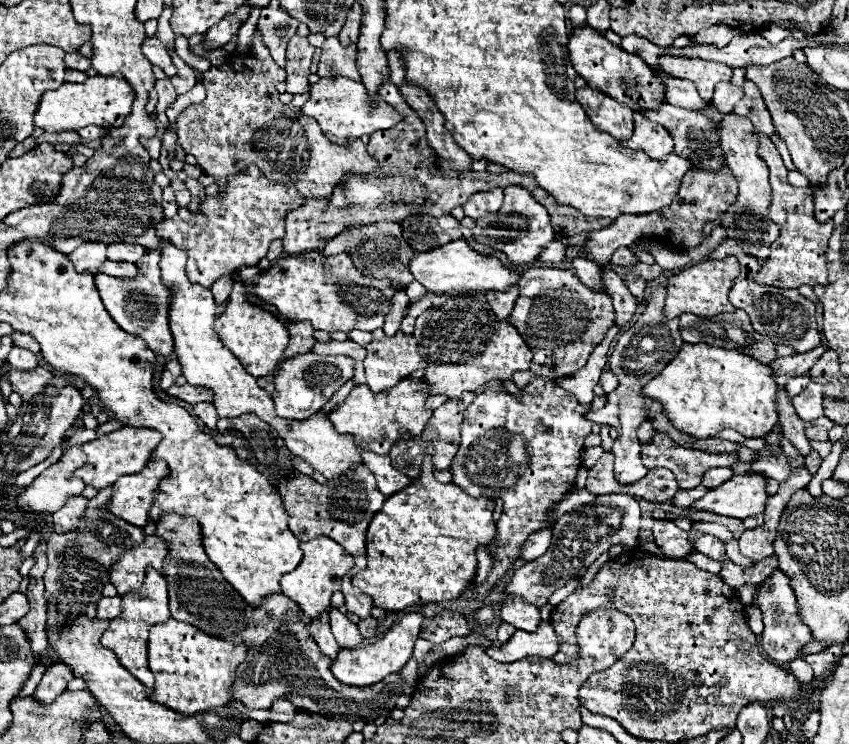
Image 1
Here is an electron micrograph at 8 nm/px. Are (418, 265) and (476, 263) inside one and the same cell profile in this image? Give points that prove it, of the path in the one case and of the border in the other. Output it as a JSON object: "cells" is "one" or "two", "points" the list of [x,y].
{"cells":"one","points":[[447,268]]}

